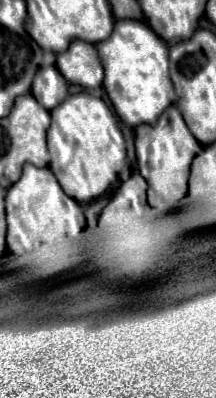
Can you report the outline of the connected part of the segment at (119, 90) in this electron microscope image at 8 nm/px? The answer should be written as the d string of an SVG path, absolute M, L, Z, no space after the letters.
M116 20L108 40L96 44L104 66L104 90L124 124L136 128L156 118L176 102L176 92L168 76L168 46L142 20Z

